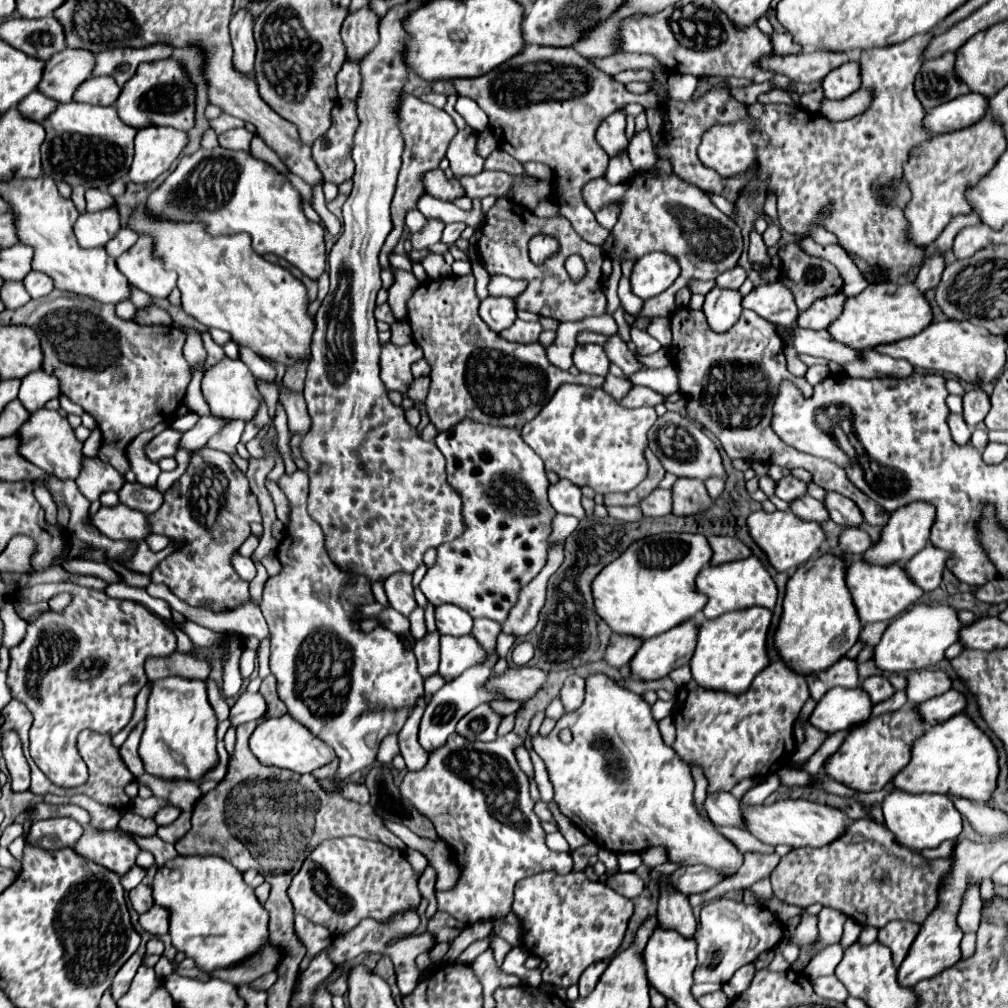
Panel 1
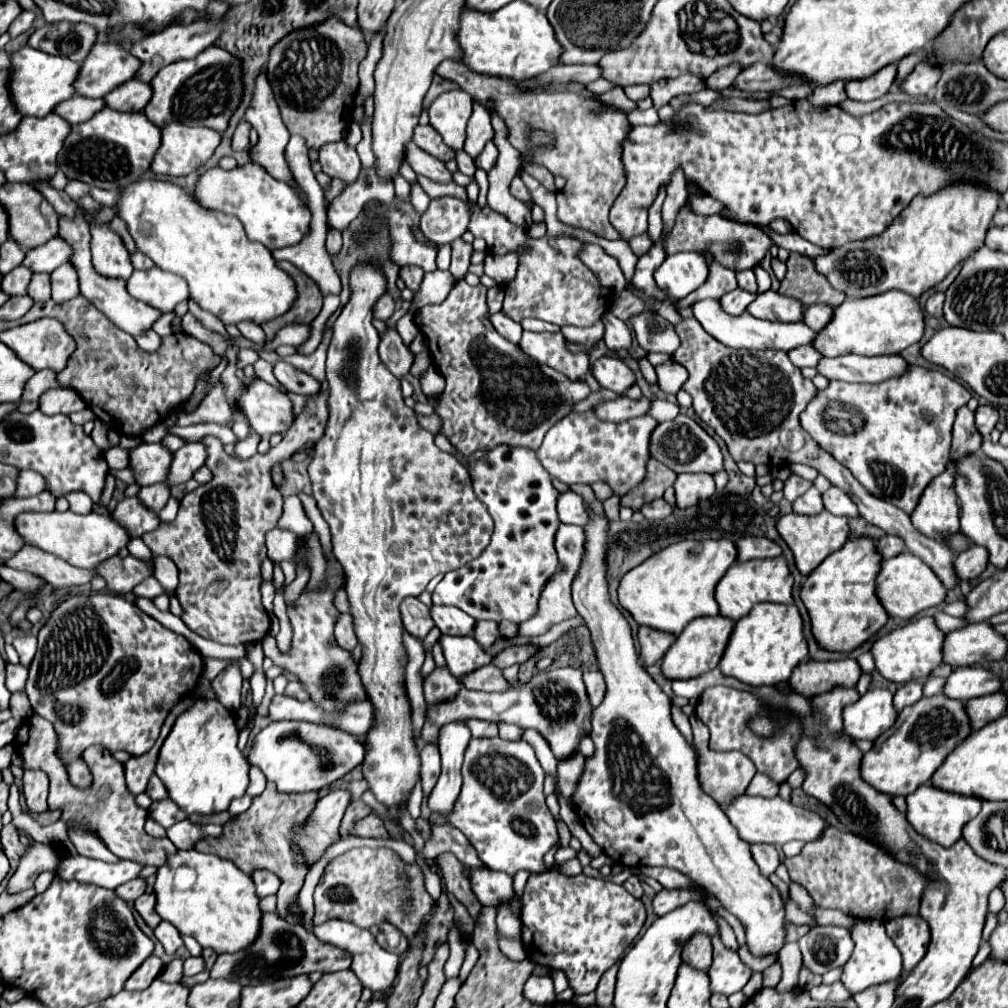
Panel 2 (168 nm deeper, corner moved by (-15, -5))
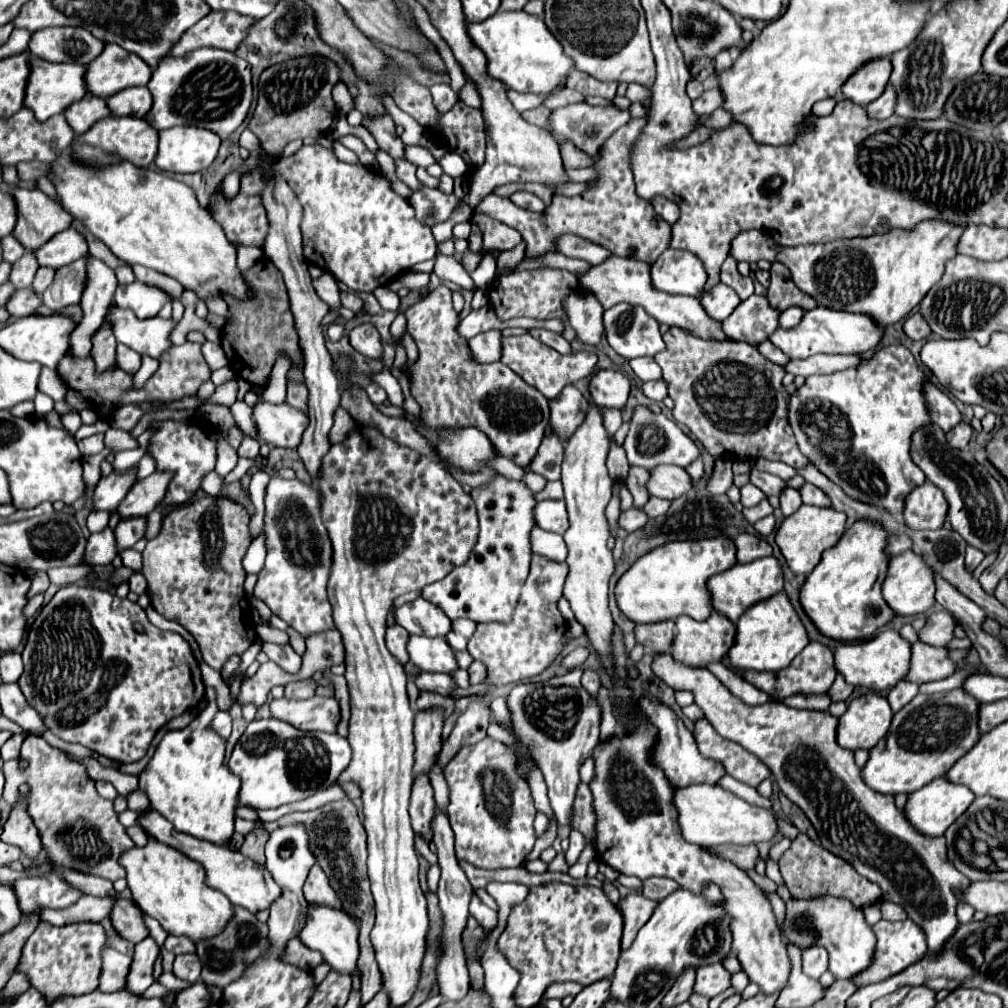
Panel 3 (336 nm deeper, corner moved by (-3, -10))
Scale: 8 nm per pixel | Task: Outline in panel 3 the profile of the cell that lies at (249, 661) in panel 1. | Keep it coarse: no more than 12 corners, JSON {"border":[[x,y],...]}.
{"border":[[217,712],[209,726],[223,740],[231,734],[231,716]]}

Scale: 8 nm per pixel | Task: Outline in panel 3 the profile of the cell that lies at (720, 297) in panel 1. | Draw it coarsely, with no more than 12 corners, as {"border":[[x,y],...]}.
{"border":[[729,286],[699,294],[699,302],[713,320],[723,320],[741,300]]}

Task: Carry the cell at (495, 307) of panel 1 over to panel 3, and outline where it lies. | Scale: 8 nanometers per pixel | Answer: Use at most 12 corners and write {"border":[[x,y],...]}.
{"border":[[483,332],[469,340],[471,358],[479,364],[499,360],[501,332]]}

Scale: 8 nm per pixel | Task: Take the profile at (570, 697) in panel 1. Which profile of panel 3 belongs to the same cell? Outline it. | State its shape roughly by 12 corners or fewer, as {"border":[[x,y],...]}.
{"border":[[595,670],[583,672],[583,688],[597,694],[601,678]]}

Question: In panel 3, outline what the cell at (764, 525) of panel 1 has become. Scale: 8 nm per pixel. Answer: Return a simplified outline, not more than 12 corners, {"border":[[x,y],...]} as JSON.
{"border":[[801,506],[777,530],[793,574],[809,574],[845,532],[835,508]]}

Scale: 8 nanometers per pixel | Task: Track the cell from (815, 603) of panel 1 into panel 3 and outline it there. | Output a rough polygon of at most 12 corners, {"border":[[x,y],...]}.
{"border":[[853,522],[823,552],[801,604],[829,638],[875,636],[889,532]]}

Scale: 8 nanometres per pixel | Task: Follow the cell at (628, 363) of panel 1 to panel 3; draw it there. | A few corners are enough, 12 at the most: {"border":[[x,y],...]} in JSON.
{"border":[[591,294],[565,296],[563,310],[581,342],[603,338],[603,306]]}

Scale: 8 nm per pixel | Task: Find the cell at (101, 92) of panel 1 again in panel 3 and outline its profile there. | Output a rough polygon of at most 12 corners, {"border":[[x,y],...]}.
{"border":[[125,88],[107,100],[115,116],[145,118],[149,88]]}

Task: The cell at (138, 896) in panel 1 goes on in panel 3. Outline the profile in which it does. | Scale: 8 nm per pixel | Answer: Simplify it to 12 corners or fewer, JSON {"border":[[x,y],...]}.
{"border":[[115,898],[109,918],[115,932],[137,944],[149,936],[141,910]]}

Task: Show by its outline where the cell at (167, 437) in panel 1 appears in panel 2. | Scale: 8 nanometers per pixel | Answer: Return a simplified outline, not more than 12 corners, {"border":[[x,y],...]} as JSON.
{"border":[[161,443],[135,447],[129,455],[143,487],[167,481],[173,453]]}

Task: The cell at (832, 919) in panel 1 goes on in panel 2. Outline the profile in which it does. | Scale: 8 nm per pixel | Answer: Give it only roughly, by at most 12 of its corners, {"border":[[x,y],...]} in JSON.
{"border":[[815,927],[799,939],[803,963],[823,975],[853,953],[845,927]]}

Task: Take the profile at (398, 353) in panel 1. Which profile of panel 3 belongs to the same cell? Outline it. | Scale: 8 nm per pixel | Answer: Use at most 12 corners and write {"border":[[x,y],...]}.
{"border":[[373,324],[349,332],[351,346],[375,360],[383,360],[380,335]]}

